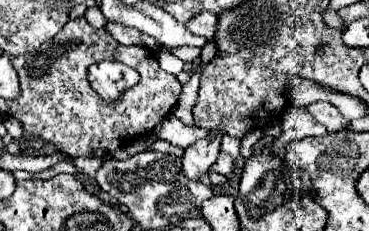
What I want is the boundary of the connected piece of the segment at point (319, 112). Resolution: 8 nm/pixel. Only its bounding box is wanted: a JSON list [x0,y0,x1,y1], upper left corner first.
[307,102,349,132]

